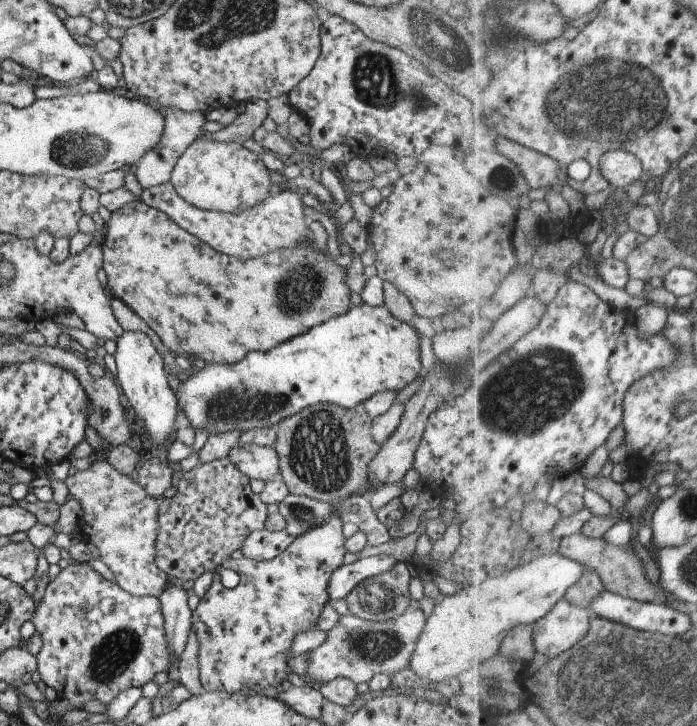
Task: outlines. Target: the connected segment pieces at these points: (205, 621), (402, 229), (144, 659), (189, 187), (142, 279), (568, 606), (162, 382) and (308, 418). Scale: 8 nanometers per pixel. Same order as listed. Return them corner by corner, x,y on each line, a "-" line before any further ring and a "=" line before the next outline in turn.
331,512
325,516
323,524
309,528
307,532
292,539
287,550
282,550
275,558
266,561
254,561
249,558
227,558
220,566
230,568
239,575
239,584
232,589
223,587
219,574
213,572
209,588
199,599
191,615
191,631
198,643
197,662
199,668
199,684
203,691
225,691
242,693
248,690
270,689
280,686
291,672
286,658
290,653
291,642
297,633
309,629
317,630
317,619
327,598
327,582
329,576
342,565
345,554
344,538
341,532
342,522
339,512
=
429,145
418,157
415,158
414,169
407,174
401,175
393,185
393,190
371,213
371,220
365,227
366,235
373,246
375,259
373,266
376,270
376,275
383,281
387,280
392,284
407,300
413,308
414,314
422,316
423,318
433,318
433,316
441,316
443,312
455,308
455,306
465,305
471,300
488,300
494,294
499,294
500,282
503,282
503,268
513,267
517,264
518,255
513,245
515,220
517,220
516,209
507,205
508,199
495,196
489,189
486,189
481,184
481,179
473,180
463,169
462,163
464,160
464,153
445,145
=
87,563
68,564
68,566
60,570
55,578
48,580
43,590
43,596
41,596
41,602
35,606
30,621
34,626
34,631
37,632
39,638
41,638
41,649
35,655
36,670
39,673
41,682
43,682
45,686
53,688
57,698
67,698
71,706
75,708
91,700
99,700
99,702
107,705
119,692
125,691
130,687
141,688
143,684
152,680
157,672
170,673
171,666
173,666
173,662
175,662
175,658
171,656
171,652
169,652
169,648
167,648
167,640
165,640
165,633
163,632
159,599
152,596
142,596
141,598
133,596
125,592
122,588
119,588
117,584
101,577
101,575
=
197,139
191,142
185,152
175,161
168,181
177,196
181,200
185,200
187,204
191,204
193,208
237,214
247,208
253,208
257,202
265,200
267,196
273,194
275,179
275,175
265,168
257,154
244,148
241,143
=
132,200
129,204
114,210
110,215
105,230
102,243
99,246
102,252
102,269
105,271
106,276
105,290
111,295
112,299
120,300
136,316
141,318
155,332
165,350
186,357
193,354
203,360
205,364
235,364
249,352
267,352
267,350
275,348
281,342
285,342
298,334
303,334
311,327
340,314
345,314
351,306
349,301
350,290
347,288
347,284
343,282
345,280
345,269
337,266
333,259
329,259
327,254
314,249
311,242
307,246
301,244
299,248
273,250
273,252
267,252
265,256
259,256
259,258
253,258
253,260
233,258
233,256
225,256
225,254
215,252
207,244
199,242
195,236
191,236
186,230
179,228
164,212
157,210
155,207
147,206
140,200
=
563,599
549,614
534,624
534,647
545,657
566,654
589,634
590,610
=
122,331
115,341
116,350
112,354
116,366
114,377
133,414
143,422
143,434
151,445
170,445
176,439
173,422
178,403
167,384
161,356
157,354
149,337
140,331
=
363,403
350,409
315,404
279,421
272,447
278,456
278,477
288,492
326,503
336,503
351,495
364,496
367,466
381,446
371,438
371,421

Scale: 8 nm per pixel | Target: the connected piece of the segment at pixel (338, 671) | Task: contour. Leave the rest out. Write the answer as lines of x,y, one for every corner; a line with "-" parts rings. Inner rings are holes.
407,608
401,616
389,622
373,622
351,614
340,616
337,624
325,634
325,642
309,649
307,670
303,680
309,685
324,683
334,678
347,678
355,685
369,682
375,674
391,675
408,668
417,637
426,617
420,609

